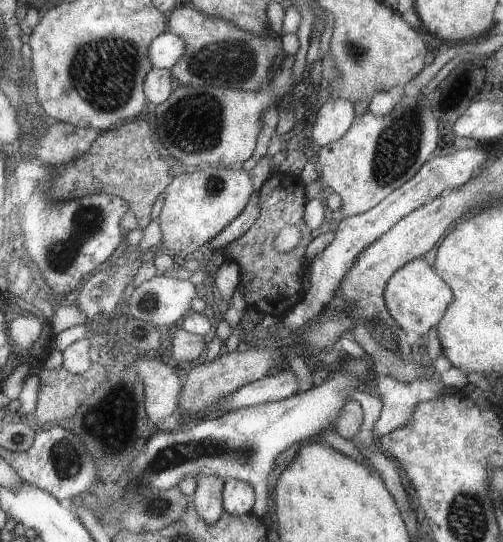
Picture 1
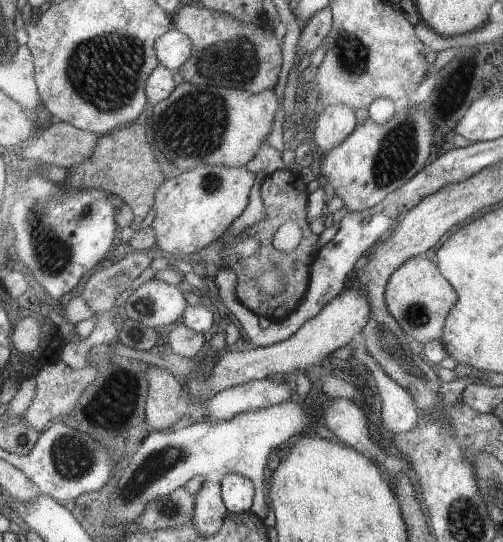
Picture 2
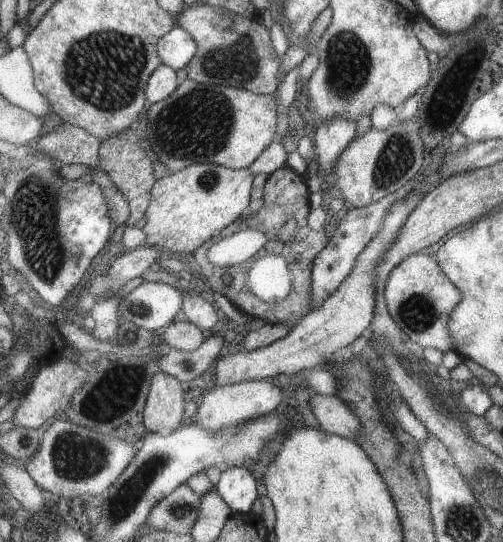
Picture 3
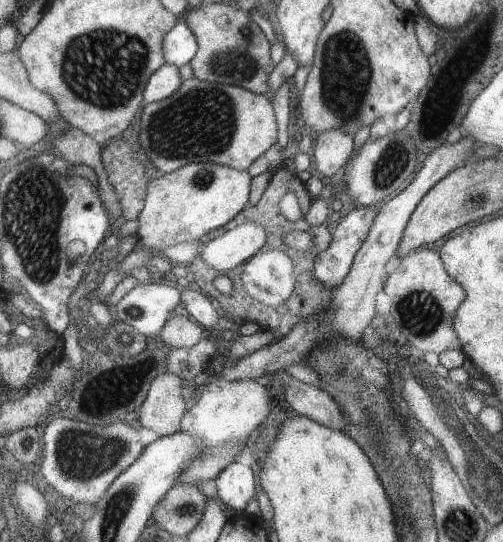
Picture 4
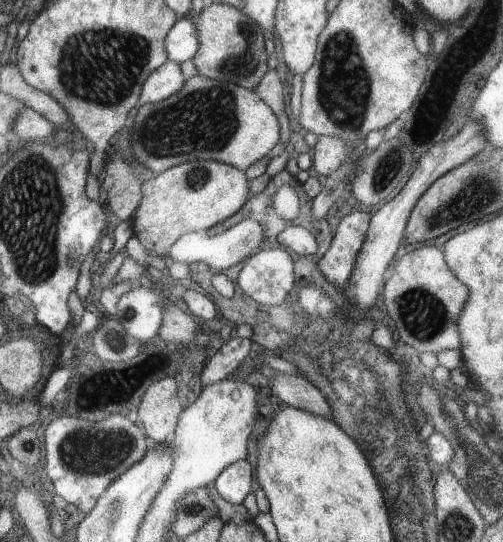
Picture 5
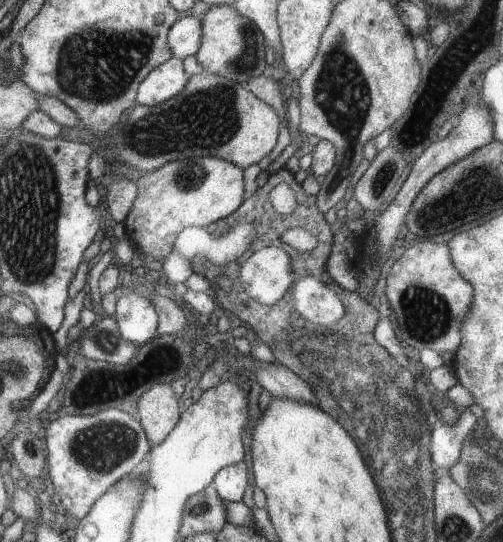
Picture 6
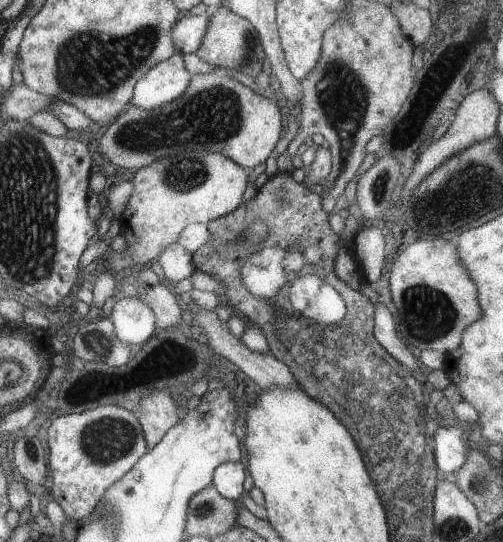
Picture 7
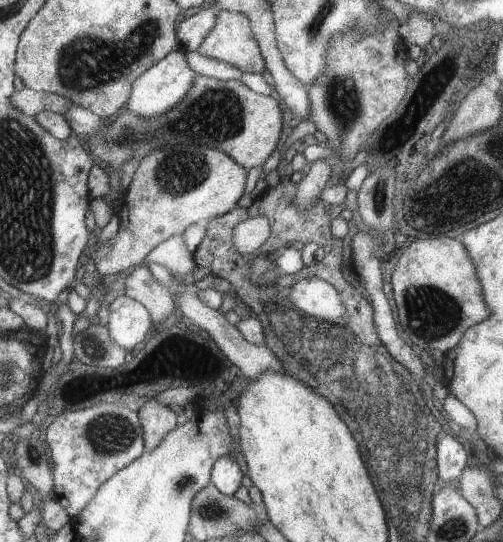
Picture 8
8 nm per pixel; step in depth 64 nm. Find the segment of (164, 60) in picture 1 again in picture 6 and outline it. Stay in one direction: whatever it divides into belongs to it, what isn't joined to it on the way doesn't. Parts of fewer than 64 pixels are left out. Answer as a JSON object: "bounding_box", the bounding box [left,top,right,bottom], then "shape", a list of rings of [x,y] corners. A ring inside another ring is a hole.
{"bounding_box":[167,14,203,60],"shape":[[[187,14],[170,26],[167,33],[167,46],[170,46],[171,57],[183,60],[187,56],[193,56],[200,45],[201,20],[203,14],[193,16]]]}

